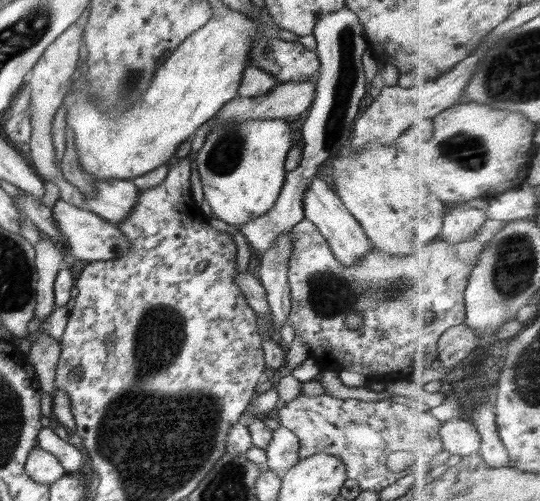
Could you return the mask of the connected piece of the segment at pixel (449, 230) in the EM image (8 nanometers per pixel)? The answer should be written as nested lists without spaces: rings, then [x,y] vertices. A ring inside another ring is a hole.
[[[466,203],[452,209],[448,207],[441,238],[452,244],[468,242],[478,235],[489,219],[487,210],[474,208]]]

